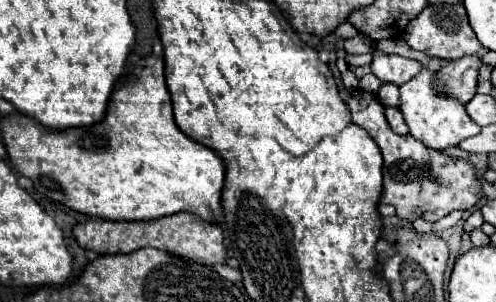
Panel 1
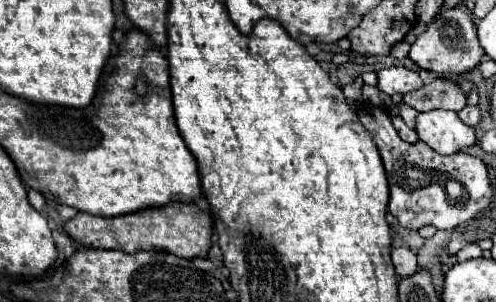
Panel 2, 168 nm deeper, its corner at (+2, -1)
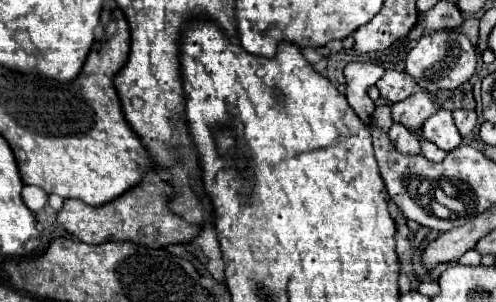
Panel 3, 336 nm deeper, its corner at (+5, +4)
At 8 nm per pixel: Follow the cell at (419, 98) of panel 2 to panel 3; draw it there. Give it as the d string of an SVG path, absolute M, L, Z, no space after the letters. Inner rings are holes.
M418 90L414 96L408 96L406 100L392 104L390 112L392 112L392 122L402 124L410 132L418 132L424 120L430 118L434 112L438 112L438 104L432 94Z

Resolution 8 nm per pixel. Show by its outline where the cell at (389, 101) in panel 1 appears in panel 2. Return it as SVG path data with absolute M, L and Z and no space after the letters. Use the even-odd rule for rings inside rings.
M403 101L397 105L397 109L399 109L399 115L403 117L403 121L407 121L407 125L409 125L411 129L415 129L413 121L415 121L415 117L417 117L417 111L415 111L413 107L409 107L407 103L403 103Z

